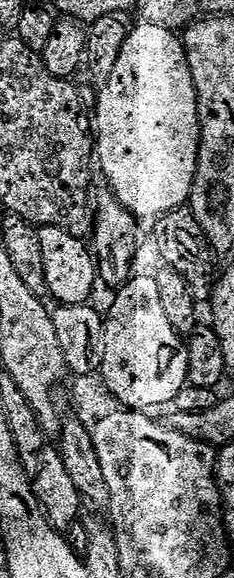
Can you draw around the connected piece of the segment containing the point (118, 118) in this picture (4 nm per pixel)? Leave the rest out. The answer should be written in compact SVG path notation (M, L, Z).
M145 21L138 23L136 30L132 29L128 33L125 44L117 56L117 64L112 68L111 75L102 83L103 91L100 89L97 94L97 101L93 109L93 150L97 155L97 166L103 169L103 174L107 177L110 193L115 195L115 199L126 208L129 213L135 215L136 219L151 218L158 220L171 210L178 210L188 205L188 198L193 188L195 173L198 170L198 148L199 148L199 122L197 92L194 91L193 76L187 63L187 53L183 47L183 39L176 31L166 30L157 24L149 24Z

